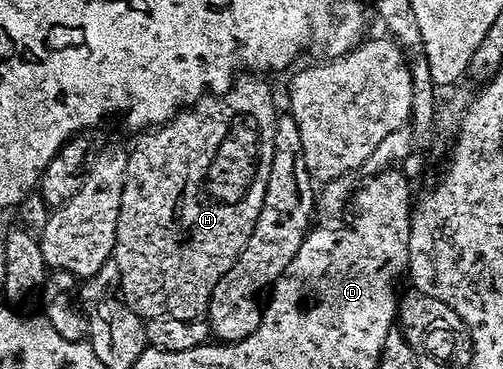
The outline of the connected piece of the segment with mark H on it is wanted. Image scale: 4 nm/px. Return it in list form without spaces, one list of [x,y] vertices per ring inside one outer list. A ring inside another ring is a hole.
[[[237,79],[223,94],[205,94],[196,101],[191,110],[181,111],[172,117],[167,124],[149,131],[136,144],[136,149],[128,152],[128,165],[124,175],[124,189],[122,190],[122,206],[118,210],[118,230],[116,231],[116,245],[112,251],[116,272],[120,275],[119,295],[124,305],[141,320],[147,322],[154,318],[182,318],[183,320],[198,320],[207,313],[210,294],[214,286],[234,266],[238,254],[248,241],[248,235],[254,230],[254,222],[258,222],[258,214],[262,210],[262,198],[266,198],[266,182],[270,178],[270,166],[274,158],[274,130],[278,119],[278,111],[272,105],[272,92],[263,84],[263,79]],[[190,144],[216,144],[216,150],[210,156],[210,178],[200,182],[198,186],[190,186]]]

